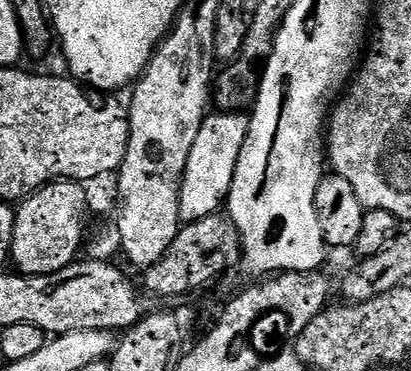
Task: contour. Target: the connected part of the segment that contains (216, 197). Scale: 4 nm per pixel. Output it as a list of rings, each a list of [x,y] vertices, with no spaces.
[[[211,113],[204,119],[197,141],[193,141],[193,153],[189,153],[179,194],[179,218],[183,223],[201,221],[216,214],[226,204],[239,154],[250,128],[251,120],[243,113]]]

